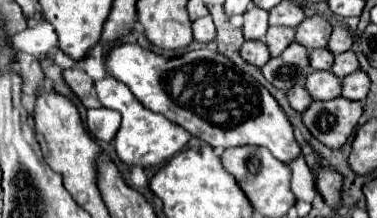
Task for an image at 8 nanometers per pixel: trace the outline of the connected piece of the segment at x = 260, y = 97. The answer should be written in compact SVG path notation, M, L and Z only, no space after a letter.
M123 43L109 51L107 73L125 83L145 107L165 115L211 147L261 145L285 163L301 155L293 127L273 95L217 51L197 49L177 57L165 57L139 45Z

